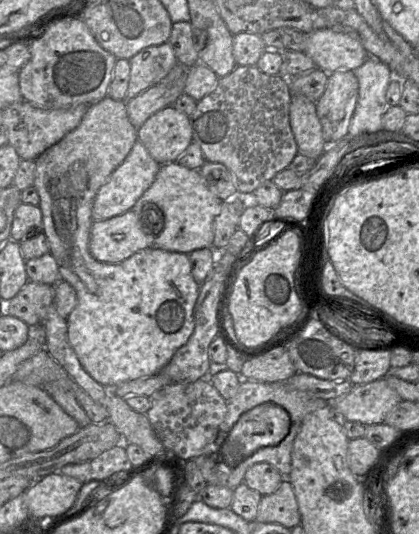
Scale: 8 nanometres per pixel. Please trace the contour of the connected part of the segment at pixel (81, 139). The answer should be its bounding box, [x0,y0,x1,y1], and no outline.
[34,96,199,389]

